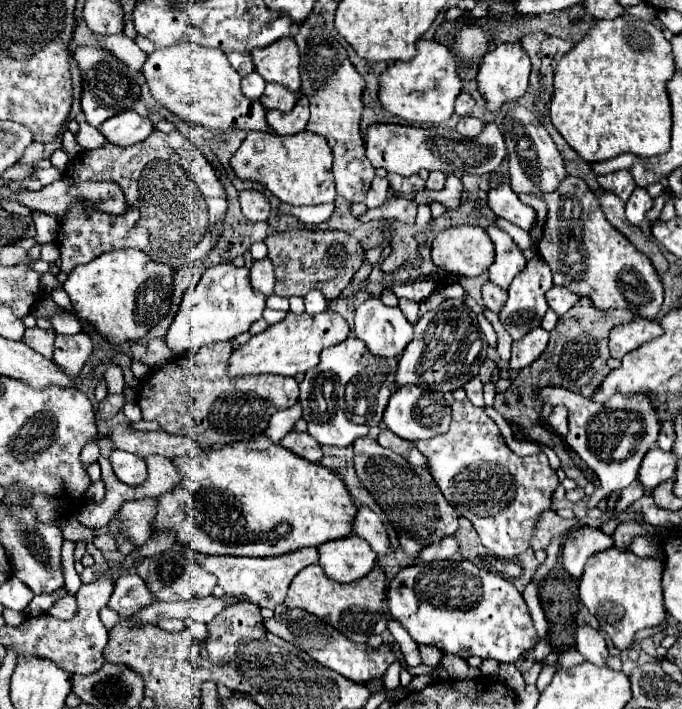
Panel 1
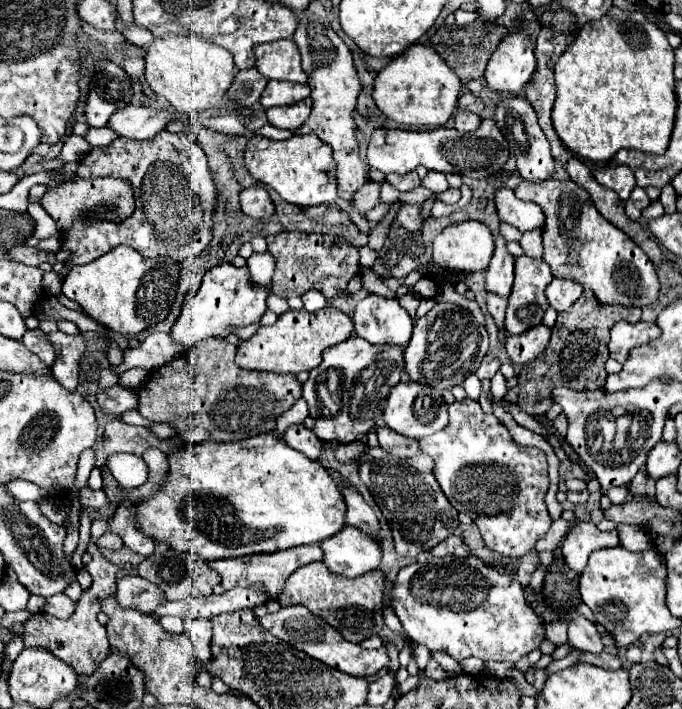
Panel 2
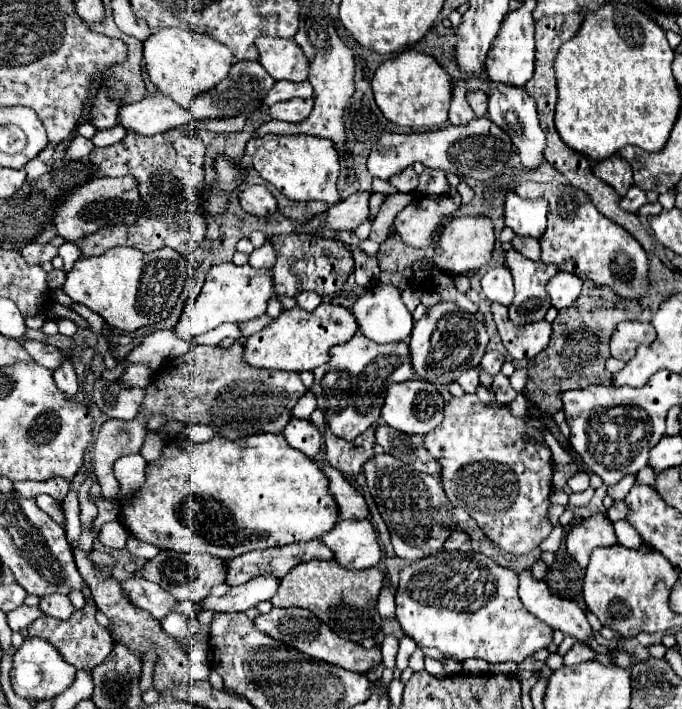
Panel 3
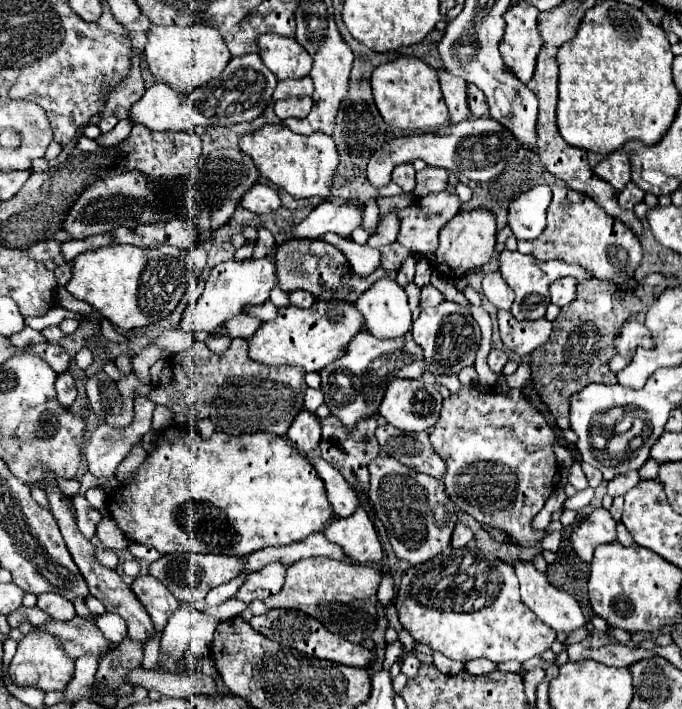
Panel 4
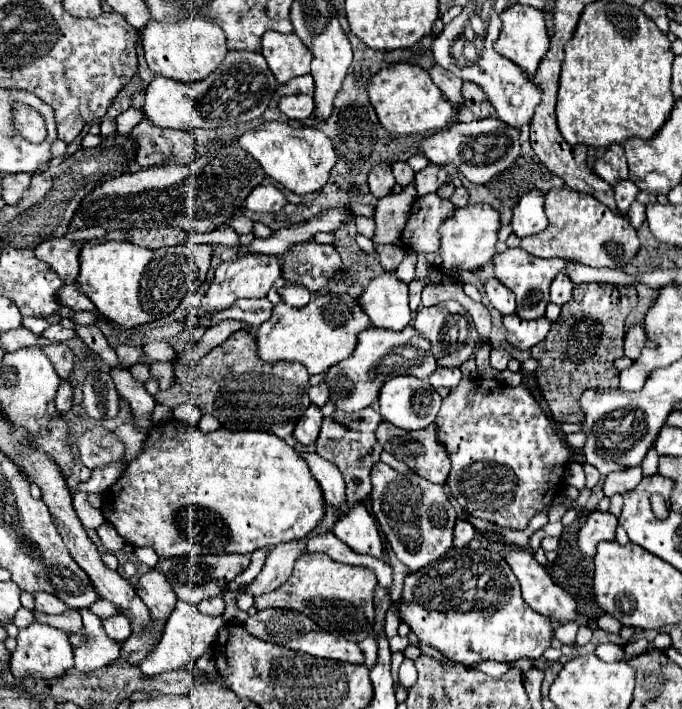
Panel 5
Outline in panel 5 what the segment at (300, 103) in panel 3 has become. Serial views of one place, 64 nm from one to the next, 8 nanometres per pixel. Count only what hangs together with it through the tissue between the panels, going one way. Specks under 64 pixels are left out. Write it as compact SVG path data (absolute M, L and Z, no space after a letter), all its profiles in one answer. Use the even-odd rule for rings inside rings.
M284 96L278 100L278 110L286 118L296 118L296 120L306 120L312 114L314 100L310 96Z

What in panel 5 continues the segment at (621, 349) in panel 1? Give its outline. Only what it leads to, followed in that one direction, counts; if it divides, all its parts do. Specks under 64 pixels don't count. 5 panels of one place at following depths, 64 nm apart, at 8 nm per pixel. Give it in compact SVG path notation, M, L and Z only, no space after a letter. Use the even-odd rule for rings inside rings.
M638 325L632 326L632 328L626 332L626 336L624 336L624 354L626 354L628 358L636 360L636 358L640 356L640 350L642 350L644 342L646 342L645 347L653 347L653 342L649 338L646 338L644 330Z

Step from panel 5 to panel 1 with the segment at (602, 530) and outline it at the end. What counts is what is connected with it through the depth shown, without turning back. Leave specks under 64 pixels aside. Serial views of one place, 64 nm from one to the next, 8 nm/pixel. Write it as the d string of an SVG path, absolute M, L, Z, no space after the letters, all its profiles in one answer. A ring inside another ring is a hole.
M580 526L568 534L562 546L562 564L572 578L580 578L584 564L590 556L612 548L612 538L600 528Z

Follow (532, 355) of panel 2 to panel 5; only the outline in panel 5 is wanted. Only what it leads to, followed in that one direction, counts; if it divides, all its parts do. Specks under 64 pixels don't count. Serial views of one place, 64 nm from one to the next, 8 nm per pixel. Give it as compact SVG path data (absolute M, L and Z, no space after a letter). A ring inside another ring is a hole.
M516 314L502 316L502 324L506 342L516 350L530 350L548 336L548 330L552 326L552 322L546 316L536 320L520 320Z

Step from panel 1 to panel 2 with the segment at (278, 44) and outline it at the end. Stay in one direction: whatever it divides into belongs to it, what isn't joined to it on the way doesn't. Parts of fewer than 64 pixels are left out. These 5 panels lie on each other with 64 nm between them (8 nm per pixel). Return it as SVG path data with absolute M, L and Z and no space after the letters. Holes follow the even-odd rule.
M276 40L254 48L256 68L268 80L286 80L306 84L306 74L300 64L300 50L294 40Z

